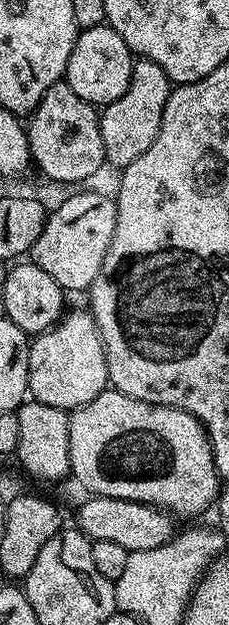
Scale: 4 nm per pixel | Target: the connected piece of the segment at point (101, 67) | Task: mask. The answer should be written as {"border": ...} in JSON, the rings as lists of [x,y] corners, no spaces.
{"border":[[[85,27],[75,38],[73,53],[69,53],[65,81],[85,102],[106,105],[117,101],[129,89],[132,62],[131,50],[112,27]]]}

